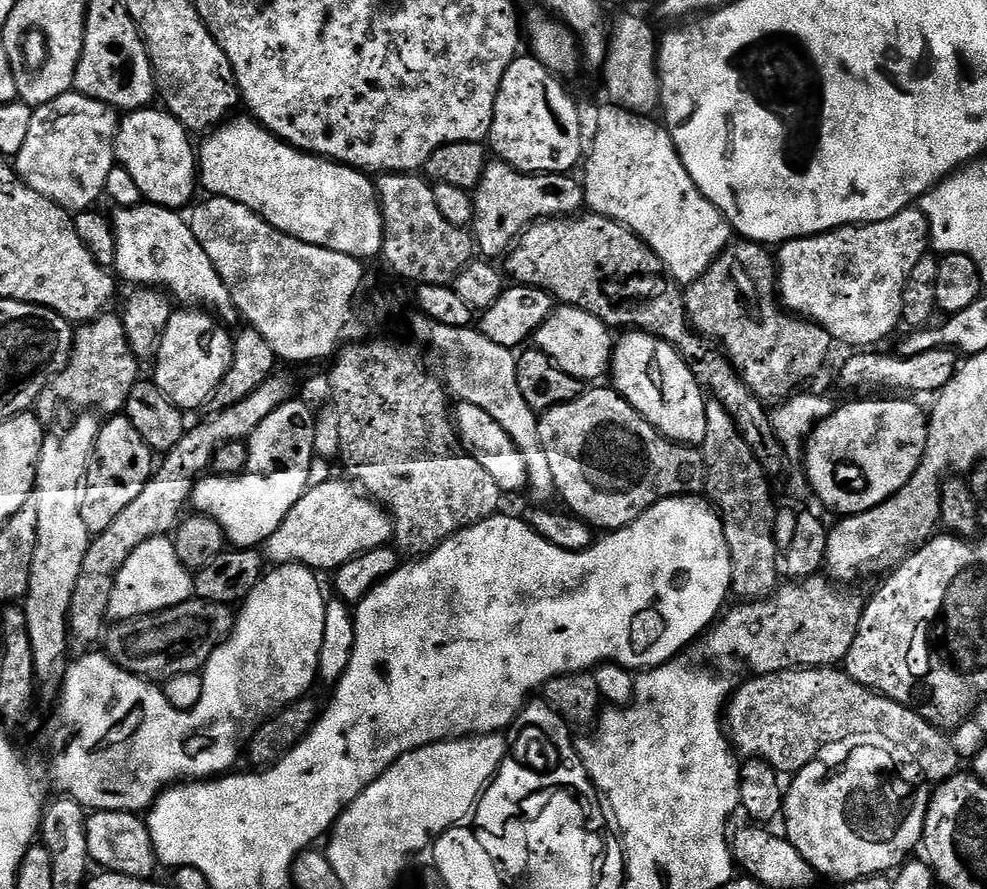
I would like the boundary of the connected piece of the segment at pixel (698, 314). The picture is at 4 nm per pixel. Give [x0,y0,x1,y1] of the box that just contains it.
[684,238,834,402]

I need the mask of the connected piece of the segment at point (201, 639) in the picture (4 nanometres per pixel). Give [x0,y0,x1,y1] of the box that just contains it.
[102,598,236,682]

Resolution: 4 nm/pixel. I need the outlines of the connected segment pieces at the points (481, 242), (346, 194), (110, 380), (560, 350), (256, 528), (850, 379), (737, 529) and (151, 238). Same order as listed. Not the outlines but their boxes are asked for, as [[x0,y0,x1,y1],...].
[[470,159,585,258],[198,115,384,258],[34,315,142,422],[534,307,614,382],[190,398,316,549],[840,348,960,394],[702,399,782,601],[110,202,237,321]]

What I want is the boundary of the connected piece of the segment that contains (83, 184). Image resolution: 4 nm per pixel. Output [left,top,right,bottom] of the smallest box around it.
[14,91,118,214]

